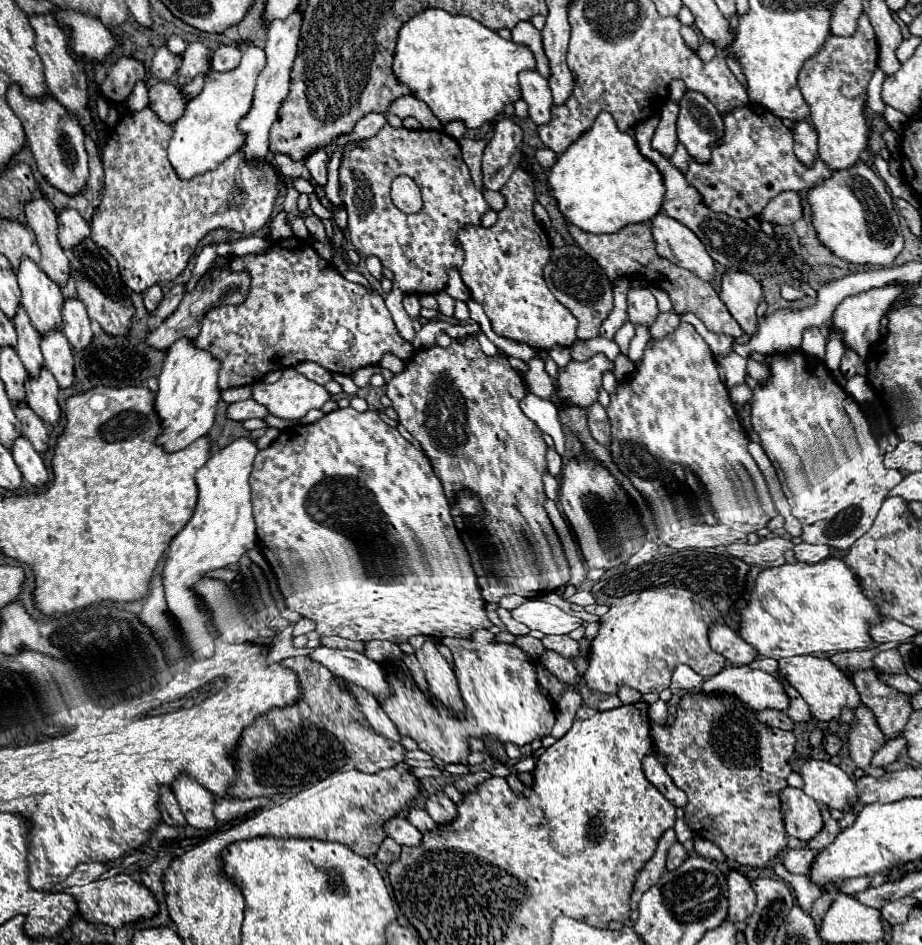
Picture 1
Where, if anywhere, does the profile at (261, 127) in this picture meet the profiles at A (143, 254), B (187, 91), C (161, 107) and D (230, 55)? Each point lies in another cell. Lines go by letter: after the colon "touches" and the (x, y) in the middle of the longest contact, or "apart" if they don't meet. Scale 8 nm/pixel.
A: touches (250, 165)
B: apart
C: apart
D: apart

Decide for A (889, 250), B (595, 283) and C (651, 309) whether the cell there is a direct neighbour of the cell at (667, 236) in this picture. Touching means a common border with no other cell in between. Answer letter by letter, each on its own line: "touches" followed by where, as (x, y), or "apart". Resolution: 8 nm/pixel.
A: apart
B: apart
C: apart

